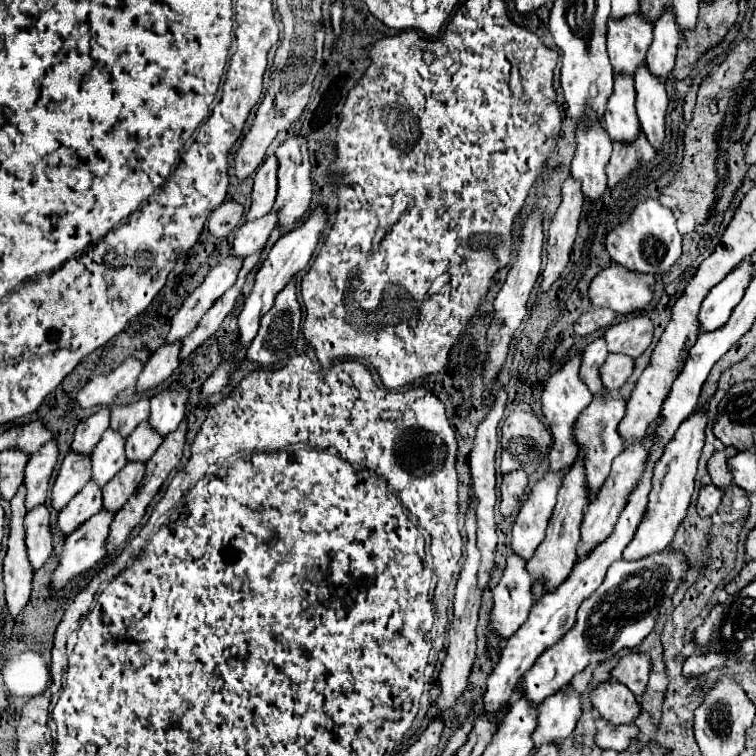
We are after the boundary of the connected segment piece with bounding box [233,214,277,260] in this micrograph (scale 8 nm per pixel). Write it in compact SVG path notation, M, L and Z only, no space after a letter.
M267 214L255 222L245 222L239 226L237 234L235 234L235 242L233 242L233 254L237 254L237 258L247 258L249 254L261 252L269 240L271 230L277 226L277 216L275 214Z

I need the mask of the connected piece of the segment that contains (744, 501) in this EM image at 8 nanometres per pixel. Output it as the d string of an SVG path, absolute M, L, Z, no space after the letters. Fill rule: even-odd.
M733 486L733 490L729 494L723 496L721 500L721 506L719 506L719 516L723 522L727 524L733 524L737 520L743 520L747 518L749 514L749 498L747 498L747 492Z

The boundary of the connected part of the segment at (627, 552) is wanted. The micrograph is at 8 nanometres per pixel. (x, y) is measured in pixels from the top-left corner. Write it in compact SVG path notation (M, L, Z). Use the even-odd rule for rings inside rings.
M703 404L703 406L695 408L695 412L679 426L677 434L673 436L673 442L669 442L669 446L665 446L665 454L657 460L657 466L653 470L653 490L649 494L645 520L639 524L633 540L623 550L625 560L637 560L637 558L649 556L671 544L677 526L683 522L687 508L689 508L689 496L693 492L693 480L695 480L701 448L705 444L707 424L709 424L707 404Z

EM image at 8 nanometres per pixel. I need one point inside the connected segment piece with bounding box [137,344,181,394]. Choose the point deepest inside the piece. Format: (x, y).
(162, 364)

